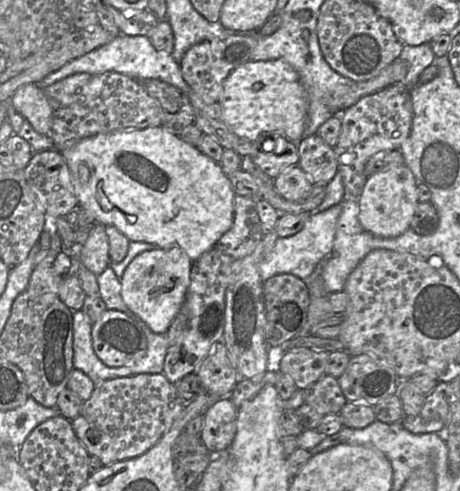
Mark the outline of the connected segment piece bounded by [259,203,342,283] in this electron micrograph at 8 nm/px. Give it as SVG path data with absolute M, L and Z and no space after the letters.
M340 203L325 211L316 210L309 215L305 225L298 233L288 237L278 237L272 251L259 266L261 281L264 283L277 274L293 274L302 280L309 279L316 270L319 270L323 260L333 249L341 209Z

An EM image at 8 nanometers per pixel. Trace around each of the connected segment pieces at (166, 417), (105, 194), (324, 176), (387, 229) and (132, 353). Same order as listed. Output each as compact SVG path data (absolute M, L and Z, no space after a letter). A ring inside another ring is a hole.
M139 373L97 385L71 423L88 454L98 457L106 466L145 453L169 430L185 407L186 400L163 373Z
M159 127L127 128L109 133L98 134L87 138L72 148L61 152L70 170L71 182L74 188L78 206L87 209L95 217L96 223L112 225L122 232L130 241L151 243L161 249L180 248L186 252L192 261L195 261L204 252L208 251L227 232L233 223L233 202L235 193L229 178L224 174L220 164L204 155L197 147L181 140L178 135ZM86 165L89 170L88 180L79 178L79 166Z
M318 135L302 138L297 142L299 153L298 165L313 184L327 185L338 171L334 148Z
M405 164L391 166L367 177L357 202L363 229L381 238L395 238L410 228L419 203L418 182Z
M107 309L92 324L92 345L108 367L134 364L147 352L147 338L138 322L119 310Z

